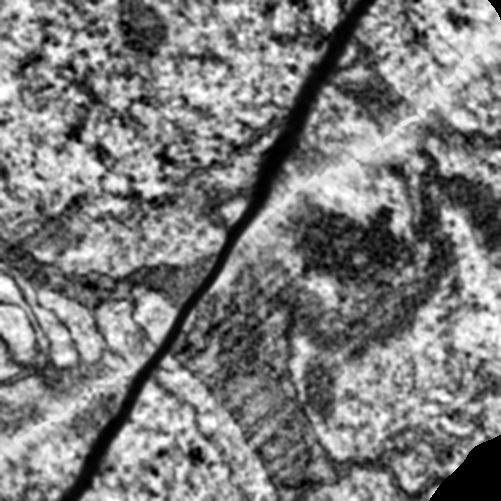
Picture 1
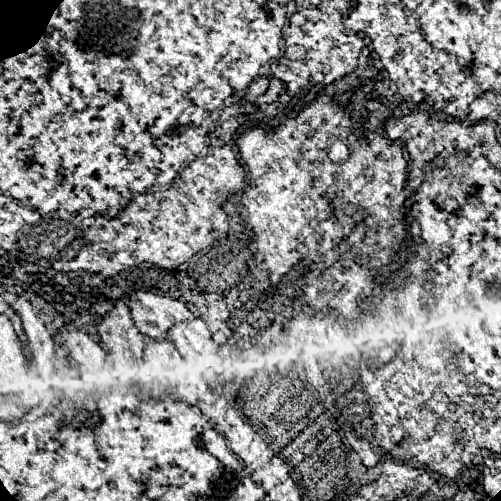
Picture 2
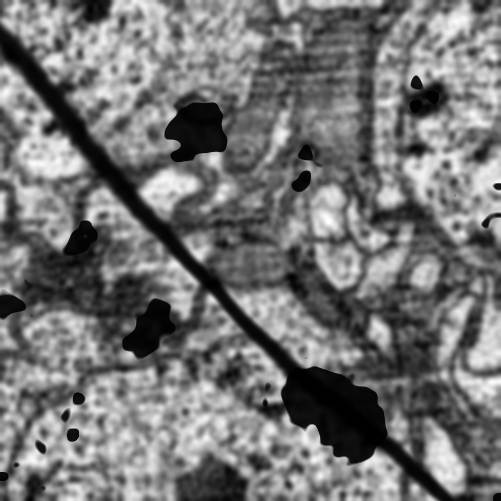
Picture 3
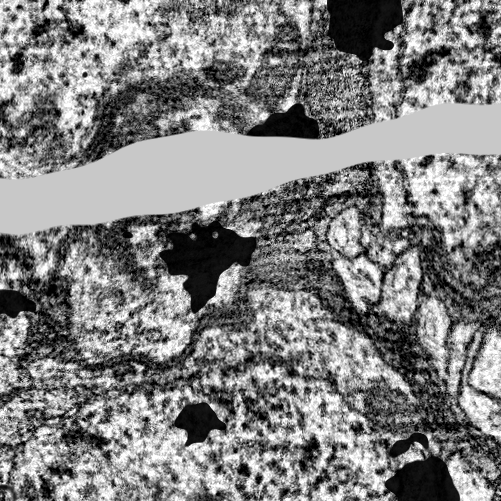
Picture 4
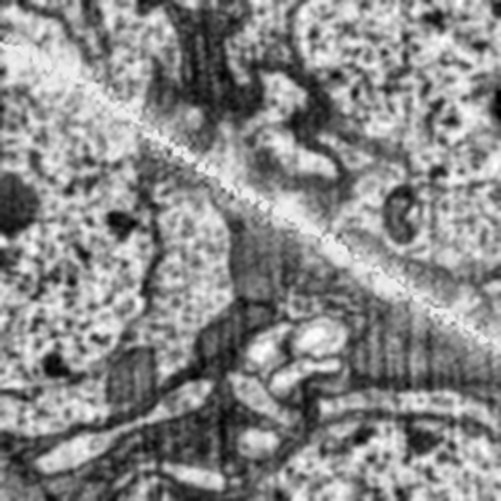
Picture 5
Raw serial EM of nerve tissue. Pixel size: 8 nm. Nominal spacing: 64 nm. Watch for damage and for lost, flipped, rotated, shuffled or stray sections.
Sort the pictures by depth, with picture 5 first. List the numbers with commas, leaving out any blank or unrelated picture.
5, 3, 2, 4, 1

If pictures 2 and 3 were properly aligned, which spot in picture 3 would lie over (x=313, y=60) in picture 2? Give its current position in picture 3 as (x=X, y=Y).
(x=75, y=344)

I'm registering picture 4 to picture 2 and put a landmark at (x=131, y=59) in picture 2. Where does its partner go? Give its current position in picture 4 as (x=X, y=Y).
(x=208, y=492)

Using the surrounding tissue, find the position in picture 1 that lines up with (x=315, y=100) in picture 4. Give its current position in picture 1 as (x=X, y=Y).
(x=269, y=382)

